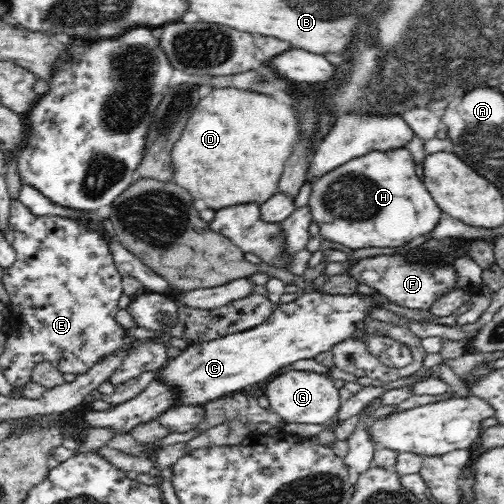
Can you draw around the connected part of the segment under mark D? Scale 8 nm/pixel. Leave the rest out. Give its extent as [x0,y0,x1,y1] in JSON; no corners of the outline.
[170,87,299,211]

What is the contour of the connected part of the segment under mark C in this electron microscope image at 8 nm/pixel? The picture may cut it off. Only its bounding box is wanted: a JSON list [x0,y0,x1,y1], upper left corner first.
[158,291,388,406]

